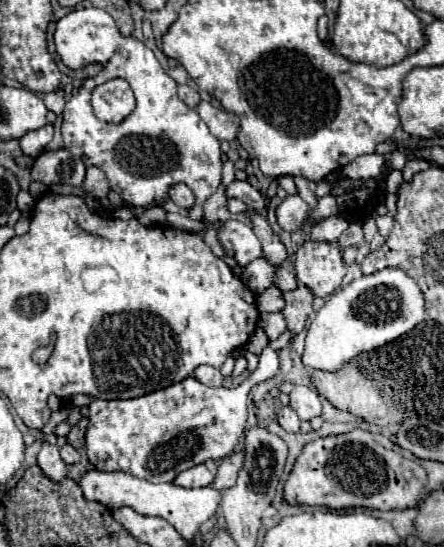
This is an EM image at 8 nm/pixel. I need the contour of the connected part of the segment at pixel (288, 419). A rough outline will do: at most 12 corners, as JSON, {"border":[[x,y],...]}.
{"border":[[283,406],[277,414],[287,432],[299,432],[301,420],[295,410]]}

